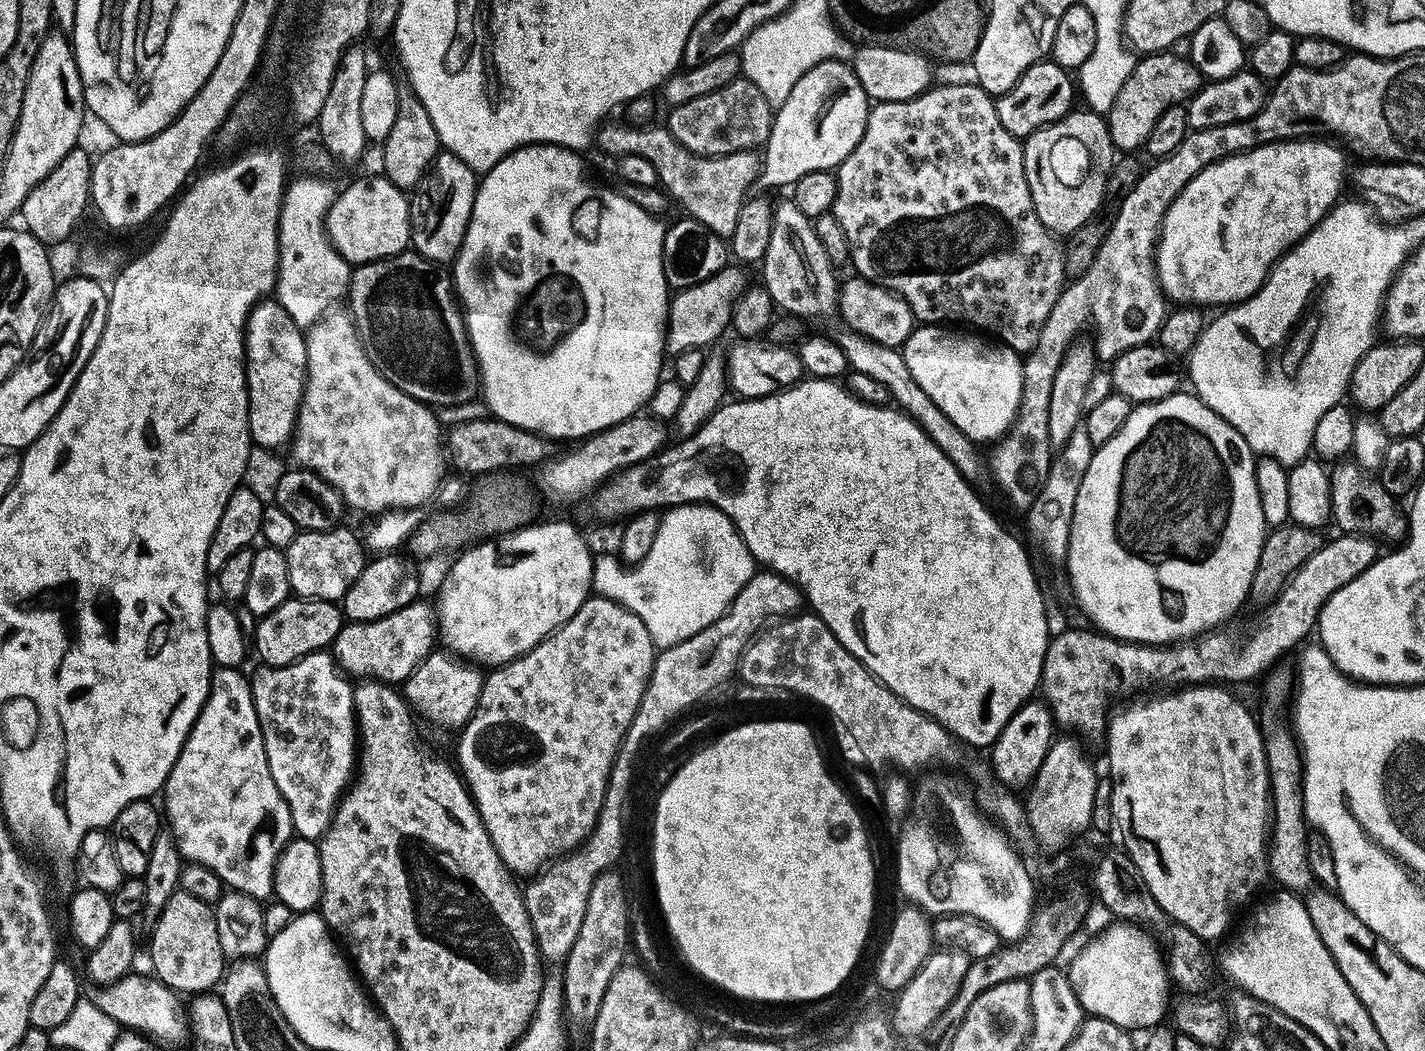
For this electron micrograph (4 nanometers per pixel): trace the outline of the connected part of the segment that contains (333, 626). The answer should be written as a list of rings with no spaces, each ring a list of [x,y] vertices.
[[[290,598],[278,610],[274,610],[269,616],[263,617],[256,628],[256,640],[254,636],[254,652],[261,656],[263,663],[269,668],[285,668],[302,658],[306,658],[315,652],[323,652],[335,645],[340,637],[341,628],[345,627],[346,617],[335,603],[326,600],[302,600]]]

